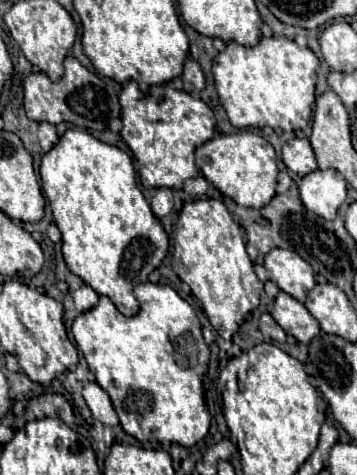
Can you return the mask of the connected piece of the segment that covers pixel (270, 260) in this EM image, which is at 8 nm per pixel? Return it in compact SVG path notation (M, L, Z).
M273 248L265 256L265 270L273 284L299 302L303 302L315 286L315 274L309 262L291 250Z

